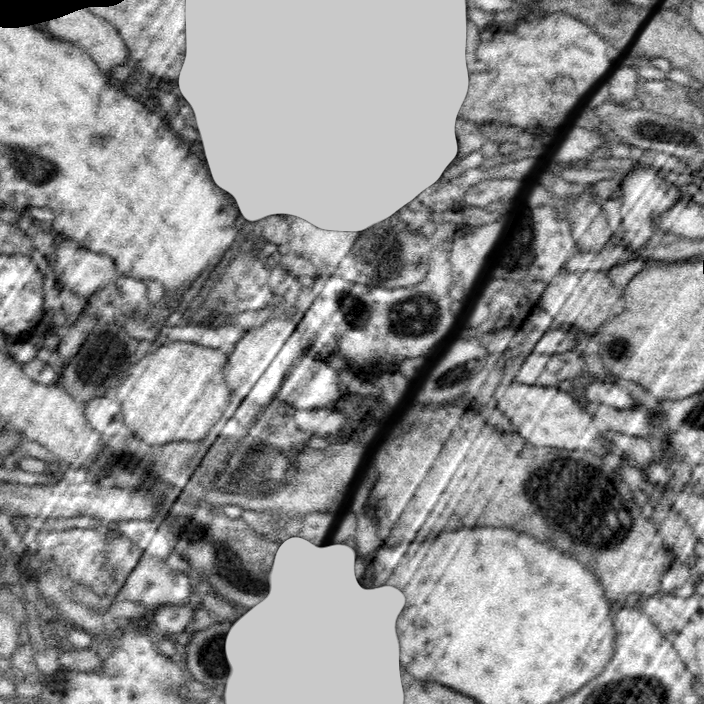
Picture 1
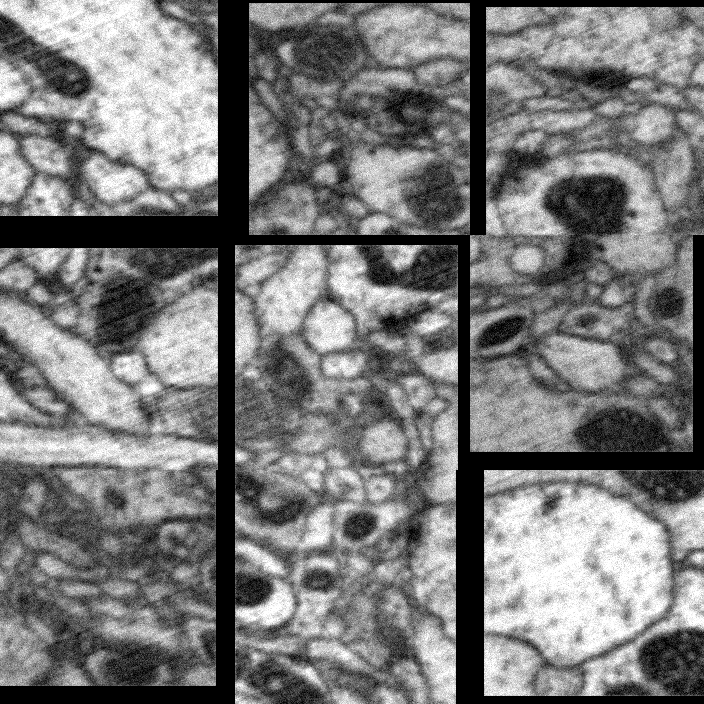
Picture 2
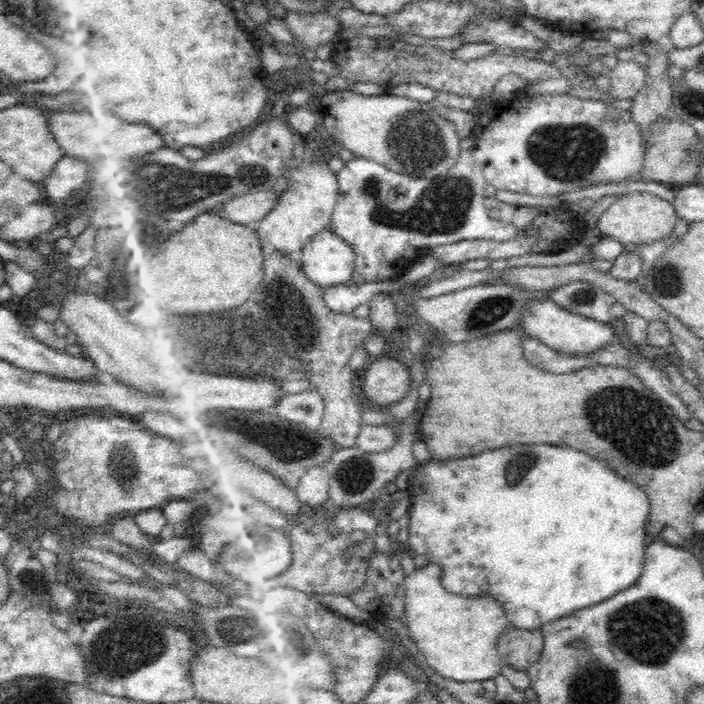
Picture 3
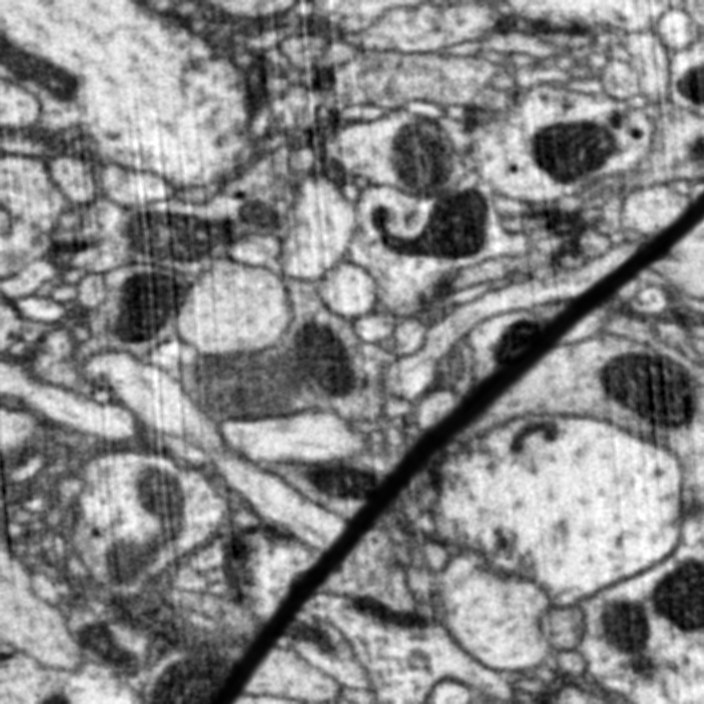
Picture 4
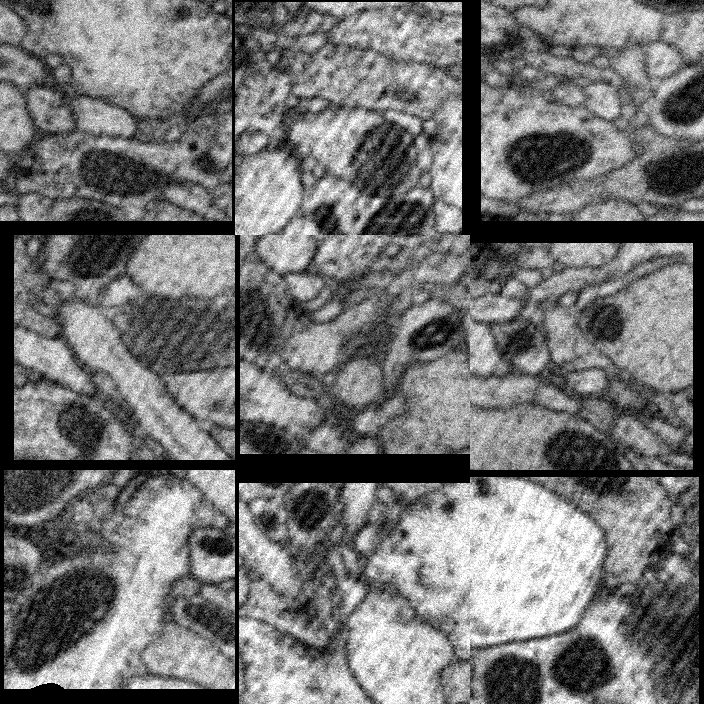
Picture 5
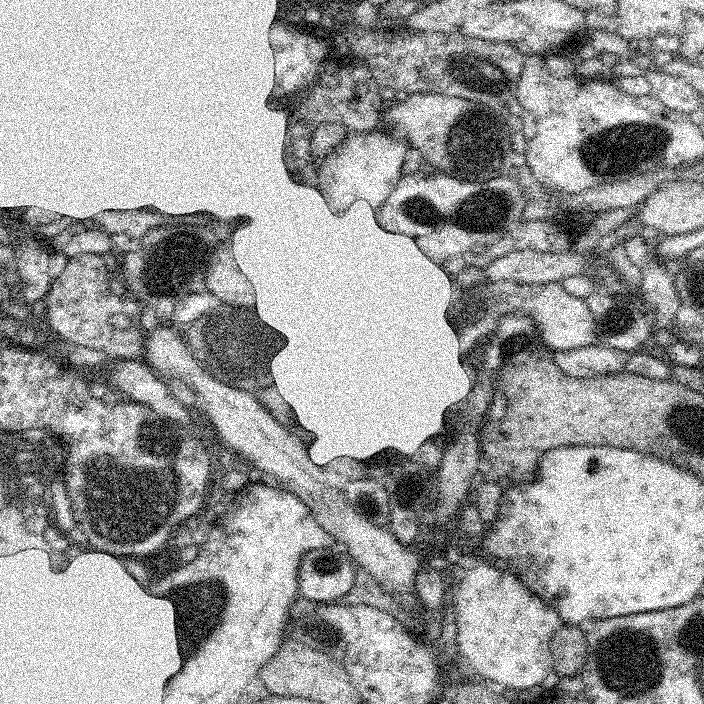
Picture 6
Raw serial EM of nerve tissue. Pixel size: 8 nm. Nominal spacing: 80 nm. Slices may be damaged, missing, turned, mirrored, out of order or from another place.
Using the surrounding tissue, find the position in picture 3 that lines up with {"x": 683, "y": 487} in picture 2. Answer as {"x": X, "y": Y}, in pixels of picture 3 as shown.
{"x": 654, "y": 458}

